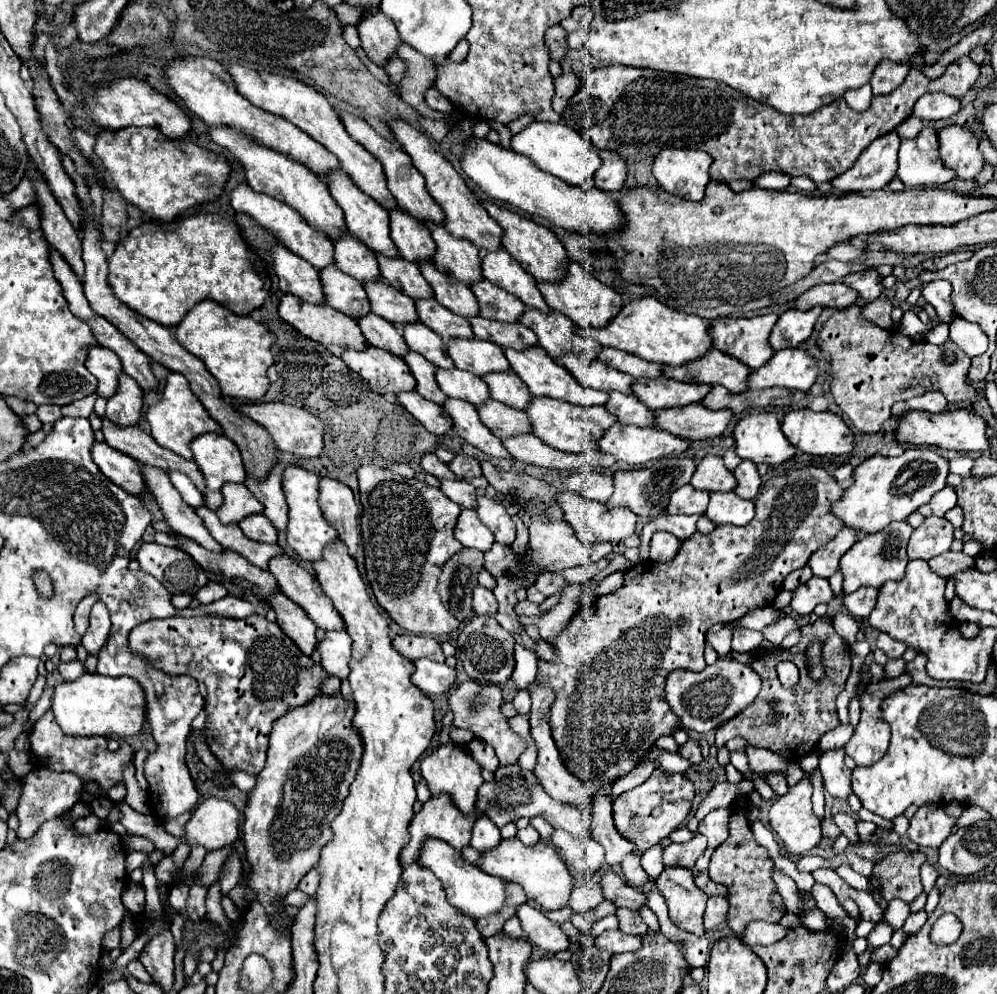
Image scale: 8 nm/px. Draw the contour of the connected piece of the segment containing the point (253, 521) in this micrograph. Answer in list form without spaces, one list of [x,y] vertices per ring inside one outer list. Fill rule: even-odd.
[[[250,515],[244,521],[240,521],[240,529],[242,533],[252,539],[252,541],[260,541],[260,543],[276,543],[278,533],[272,527],[272,523],[262,515]]]

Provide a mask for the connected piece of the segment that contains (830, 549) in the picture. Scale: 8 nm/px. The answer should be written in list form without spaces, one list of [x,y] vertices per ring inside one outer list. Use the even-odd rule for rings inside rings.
[[[852,529],[840,531],[830,543],[826,543],[816,553],[812,553],[812,557],[808,561],[812,573],[818,575],[818,577],[824,577],[824,579],[828,579],[830,575],[834,575],[838,571],[840,557],[844,555],[844,551],[848,551],[856,543],[858,537],[862,537],[862,535],[858,535]]]

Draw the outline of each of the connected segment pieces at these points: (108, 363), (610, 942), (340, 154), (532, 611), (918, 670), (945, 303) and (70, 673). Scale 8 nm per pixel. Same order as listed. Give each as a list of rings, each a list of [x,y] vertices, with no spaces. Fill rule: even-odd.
[[[92,347],[86,367],[92,375],[98,377],[98,391],[96,393],[104,399],[112,397],[118,389],[118,377],[122,373],[120,359],[104,347]]]
[[[616,929],[616,931],[604,931],[600,937],[596,937],[596,945],[600,949],[610,949],[612,953],[640,951],[642,937],[638,937],[638,935],[626,935],[620,929]]]
[[[228,65],[228,73],[232,75],[238,91],[246,99],[250,99],[250,103],[254,103],[256,107],[260,107],[272,115],[284,117],[290,123],[294,123],[296,127],[300,127],[302,131],[306,131],[314,141],[324,145],[330,153],[334,153],[340,159],[344,171],[350,175],[350,179],[356,183],[356,187],[360,187],[360,191],[364,191],[366,195],[372,195],[372,199],[376,199],[386,211],[398,209],[396,199],[392,197],[392,193],[386,187],[386,177],[384,177],[380,161],[372,153],[368,153],[358,141],[352,141],[352,137],[348,135],[348,131],[342,125],[340,113],[328,103],[328,99],[320,91],[316,91],[314,87],[310,87],[298,79],[258,73],[248,67],[242,67],[242,65]]]
[[[518,601],[518,605],[514,607],[518,615],[526,615],[526,617],[534,617],[534,615],[542,615],[540,605],[530,603],[530,601]]]
[[[920,653],[914,657],[914,661],[906,663],[906,673],[910,673],[910,675],[912,675],[912,683],[916,683],[916,685],[946,687],[946,681],[936,681],[936,679],[932,679],[932,677],[926,673],[924,663],[926,663],[926,657],[924,657],[924,655],[920,655]]]
[[[932,281],[922,285],[922,297],[936,309],[938,323],[950,323],[954,319],[954,307],[950,295],[952,285],[948,281]]]
[[[60,661],[58,665],[58,673],[62,675],[64,681],[74,681],[84,673],[84,665],[80,661]]]

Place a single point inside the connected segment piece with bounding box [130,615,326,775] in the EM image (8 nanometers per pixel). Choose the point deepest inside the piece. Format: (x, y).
(253, 673)

